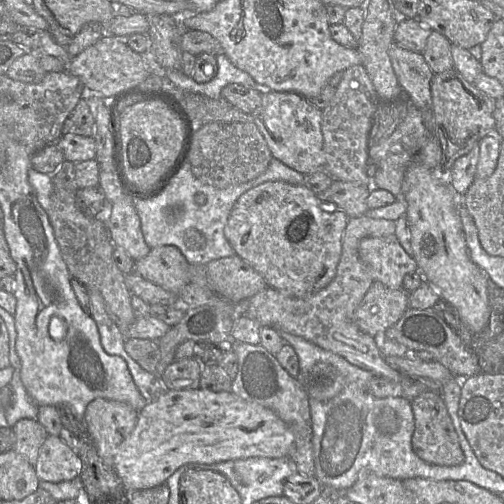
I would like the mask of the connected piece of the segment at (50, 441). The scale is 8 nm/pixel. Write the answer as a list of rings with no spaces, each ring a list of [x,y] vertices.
[[[48,435],[34,465],[39,481],[59,483],[79,478],[81,460],[57,436]]]

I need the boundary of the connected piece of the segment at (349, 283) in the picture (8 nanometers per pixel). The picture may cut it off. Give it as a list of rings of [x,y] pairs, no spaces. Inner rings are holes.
[[[368,216],[349,217],[342,238],[342,253],[337,266],[334,279],[322,290],[307,298],[294,298],[287,296],[274,288],[266,287],[253,297],[249,298],[246,303],[239,307],[239,314],[245,314],[257,321],[260,326],[275,328],[278,331],[290,333],[299,336],[325,350],[331,351],[345,358],[352,365],[372,372],[375,376],[384,377],[397,382],[402,387],[402,397],[413,401],[418,396],[424,394],[430,389],[423,383],[406,376],[394,368],[390,367],[384,360],[378,344],[373,336],[363,332],[354,320],[355,311],[362,301],[363,297],[375,282],[359,256],[359,243],[365,237],[386,237],[395,234],[396,222],[394,220],[379,218],[374,219]]]

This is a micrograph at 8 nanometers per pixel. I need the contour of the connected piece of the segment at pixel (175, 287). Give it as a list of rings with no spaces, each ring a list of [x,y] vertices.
[[[175,246],[152,248],[147,256],[134,262],[134,272],[177,295],[190,283],[189,262]]]

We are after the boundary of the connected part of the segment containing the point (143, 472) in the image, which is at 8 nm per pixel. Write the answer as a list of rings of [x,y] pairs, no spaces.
[[[200,388],[168,390],[138,413],[133,432],[117,449],[113,470],[123,488],[133,492],[165,484],[177,469],[189,464],[211,465],[255,457],[290,458],[293,445],[293,432],[272,410],[244,400],[231,391],[213,392]]]

